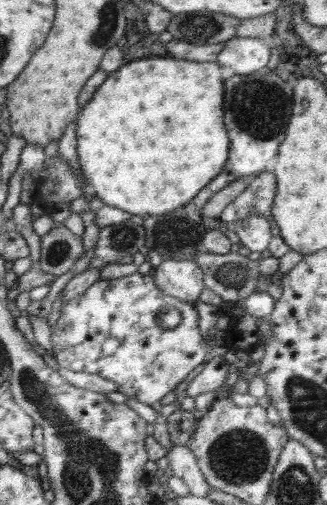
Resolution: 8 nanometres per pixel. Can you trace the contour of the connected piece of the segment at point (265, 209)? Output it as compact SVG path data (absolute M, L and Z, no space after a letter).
M268 170L257 175L254 180L239 196L228 204L219 216L225 223L233 223L235 220L245 220L251 214L259 214L269 220L273 234L279 235L280 230L275 226L275 219L271 213L271 206L276 194L276 177Z

